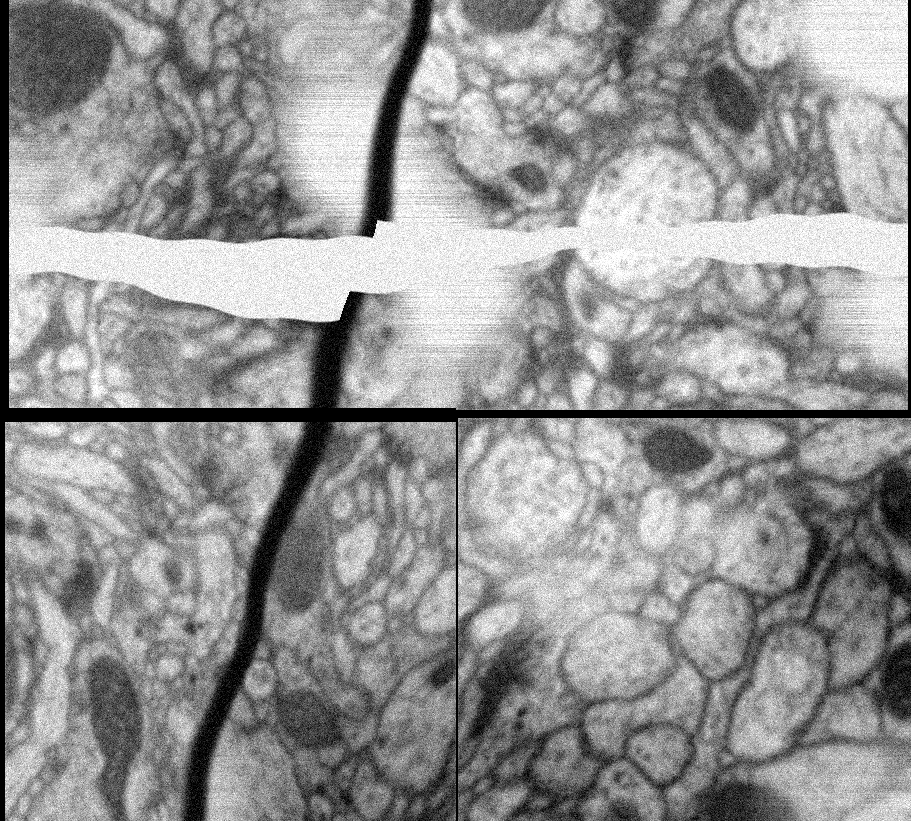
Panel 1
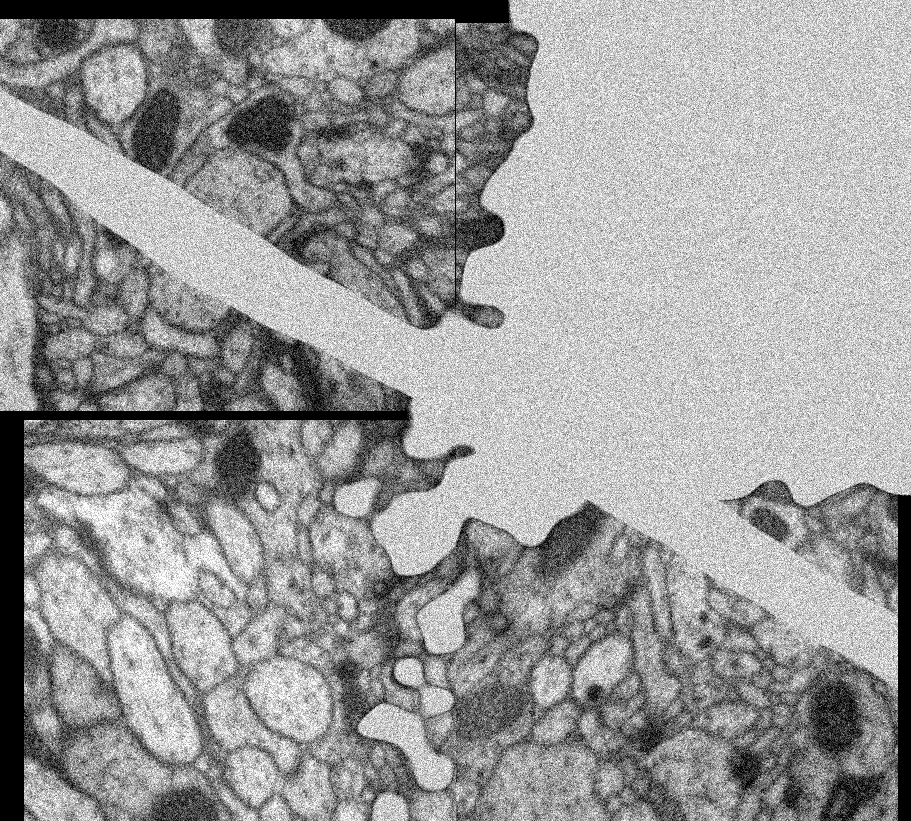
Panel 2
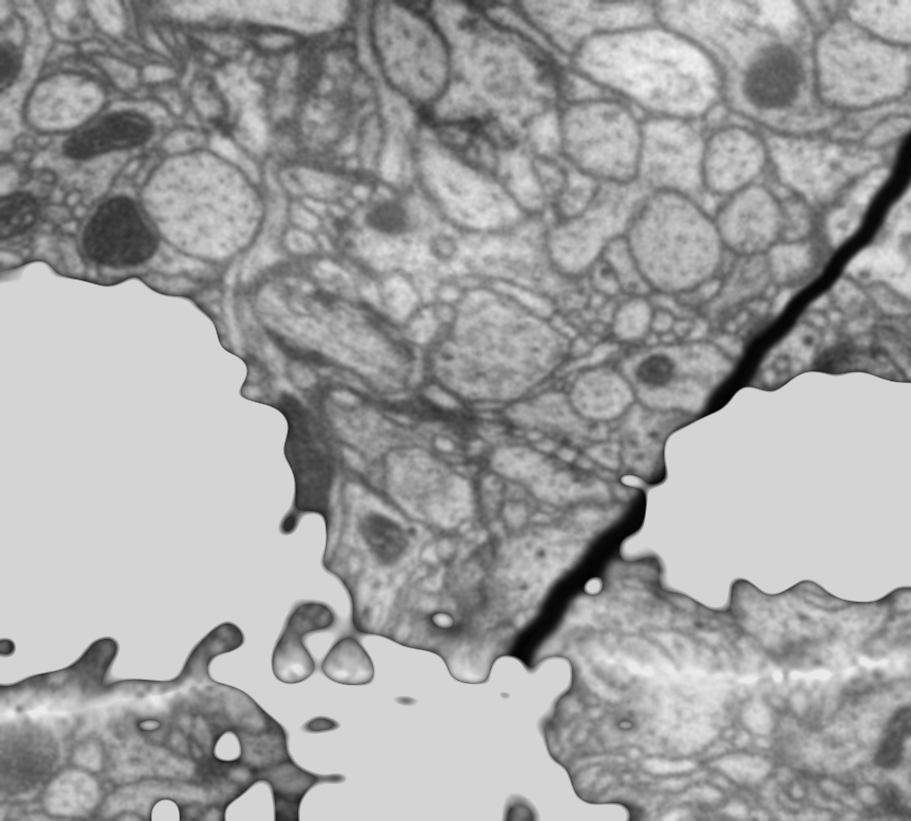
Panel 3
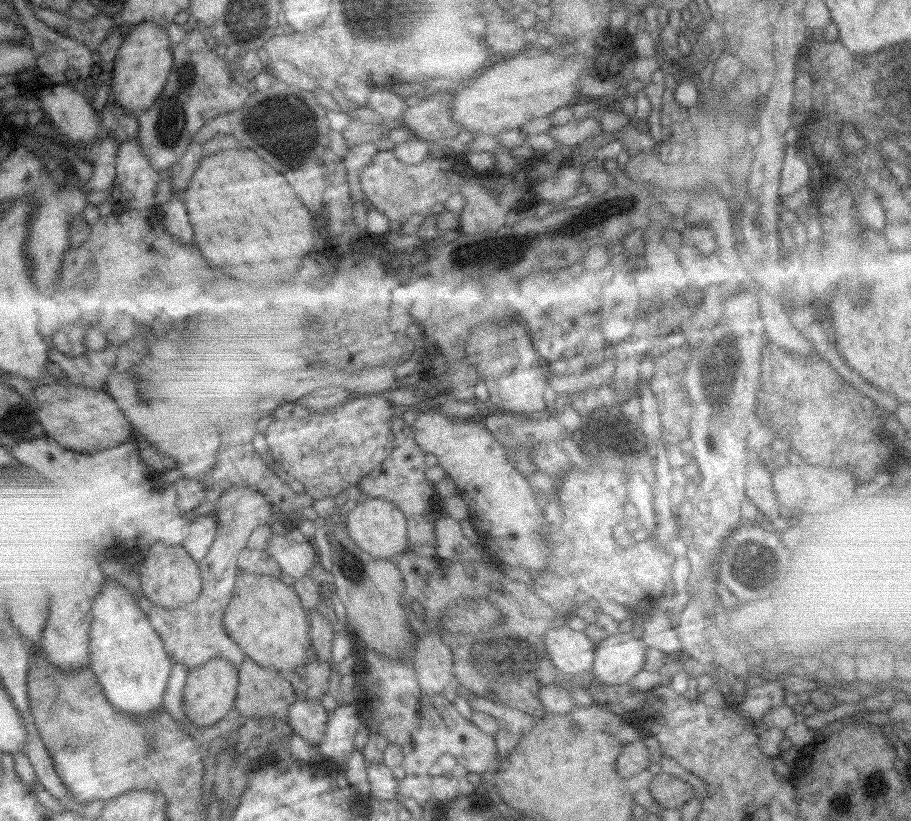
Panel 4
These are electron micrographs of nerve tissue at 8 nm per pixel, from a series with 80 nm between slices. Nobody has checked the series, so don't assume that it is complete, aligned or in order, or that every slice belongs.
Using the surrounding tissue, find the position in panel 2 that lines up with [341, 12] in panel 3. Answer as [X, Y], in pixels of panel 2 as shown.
[48, 426]

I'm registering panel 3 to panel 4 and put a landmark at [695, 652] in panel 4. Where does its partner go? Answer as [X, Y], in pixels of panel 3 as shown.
[665, 599]

